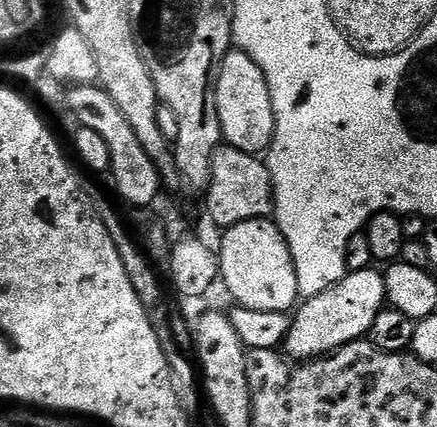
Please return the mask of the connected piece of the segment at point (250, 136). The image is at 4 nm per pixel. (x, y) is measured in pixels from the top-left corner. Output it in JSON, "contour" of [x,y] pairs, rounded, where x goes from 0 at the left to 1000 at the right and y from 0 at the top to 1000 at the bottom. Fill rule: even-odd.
{"contour":[[[529,119],[508,143],[497,169],[497,194],[485,211],[501,260],[501,297],[513,337],[558,358],[597,363],[613,351],[629,316],[629,260],[620,213],[602,166],[556,122]]]}

